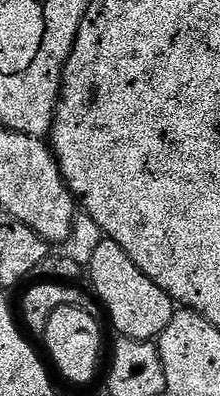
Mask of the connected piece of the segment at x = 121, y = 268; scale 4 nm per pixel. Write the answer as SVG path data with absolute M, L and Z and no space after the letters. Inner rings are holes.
M101 238L94 246L93 253L89 256L89 264L87 260L87 280L88 276L93 283L92 291L104 315L109 315L118 337L156 341L167 322L171 322L175 311L173 299L163 290L159 290L159 286L155 286L155 282L151 282L151 278L147 278L147 274L143 274L143 270L139 270L135 262L131 262L123 246L119 246L114 240Z

